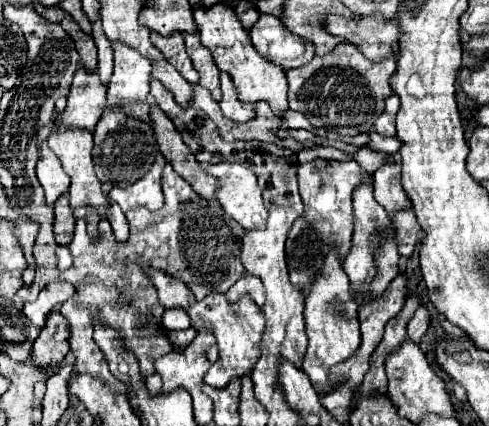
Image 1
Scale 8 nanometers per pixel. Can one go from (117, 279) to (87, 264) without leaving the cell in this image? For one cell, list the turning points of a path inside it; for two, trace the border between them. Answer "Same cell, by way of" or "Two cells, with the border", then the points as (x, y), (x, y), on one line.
Same cell, by way of (102, 269)

